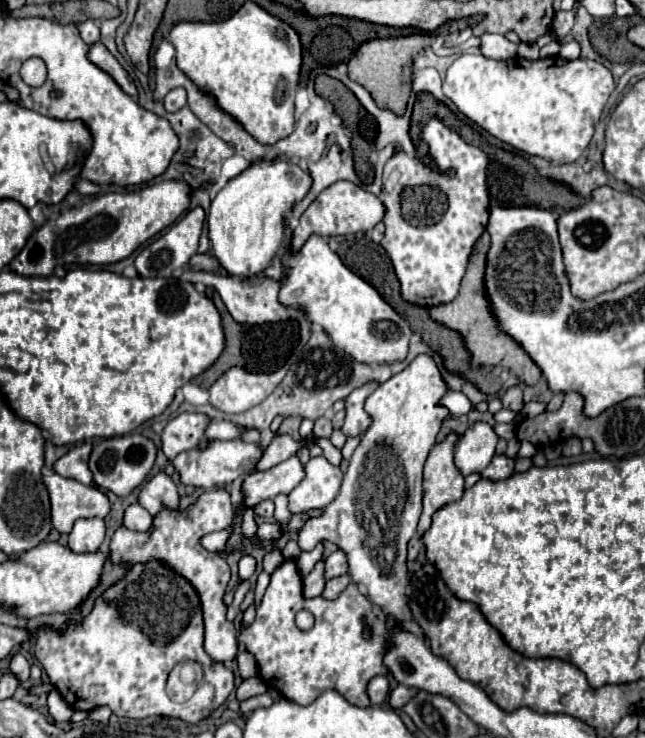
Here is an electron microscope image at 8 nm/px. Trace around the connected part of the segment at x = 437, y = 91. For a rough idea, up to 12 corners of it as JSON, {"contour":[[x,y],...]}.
{"contour":[[435,68],[413,74],[415,92],[431,92],[441,102],[451,102],[441,90]]}

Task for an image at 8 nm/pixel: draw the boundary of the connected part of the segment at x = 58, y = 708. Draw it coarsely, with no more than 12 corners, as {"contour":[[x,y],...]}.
{"contour":[[57,690],[47,694],[47,708],[55,722],[69,720],[73,708]]}

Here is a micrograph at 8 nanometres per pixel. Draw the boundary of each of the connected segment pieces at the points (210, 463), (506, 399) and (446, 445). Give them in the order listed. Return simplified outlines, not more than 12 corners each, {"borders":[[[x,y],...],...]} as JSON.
{"borders":[[[211,440],[173,460],[183,484],[211,490],[253,470],[261,448]],[[507,388],[501,402],[503,408],[519,412],[523,406],[523,390]],[[459,434],[431,448],[423,472],[423,514],[431,516],[463,496],[463,474],[453,464]]]}

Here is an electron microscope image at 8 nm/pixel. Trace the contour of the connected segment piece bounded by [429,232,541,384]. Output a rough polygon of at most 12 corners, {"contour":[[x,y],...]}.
{"contour":[[483,232],[457,298],[429,308],[461,332],[475,366],[499,366],[537,384],[541,368],[499,330],[485,288]]}

